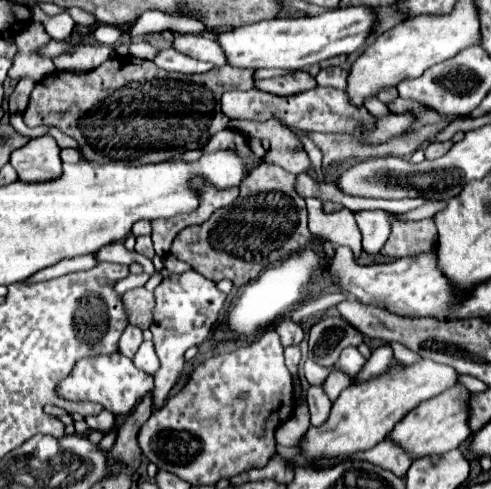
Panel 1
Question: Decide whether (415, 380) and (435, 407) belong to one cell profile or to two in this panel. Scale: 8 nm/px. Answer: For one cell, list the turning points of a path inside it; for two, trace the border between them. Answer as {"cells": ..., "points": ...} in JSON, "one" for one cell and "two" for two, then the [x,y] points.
{"cells":"two","points":[[387,439],[394,426],[408,412],[411,412],[422,402],[453,388],[457,383]]}

